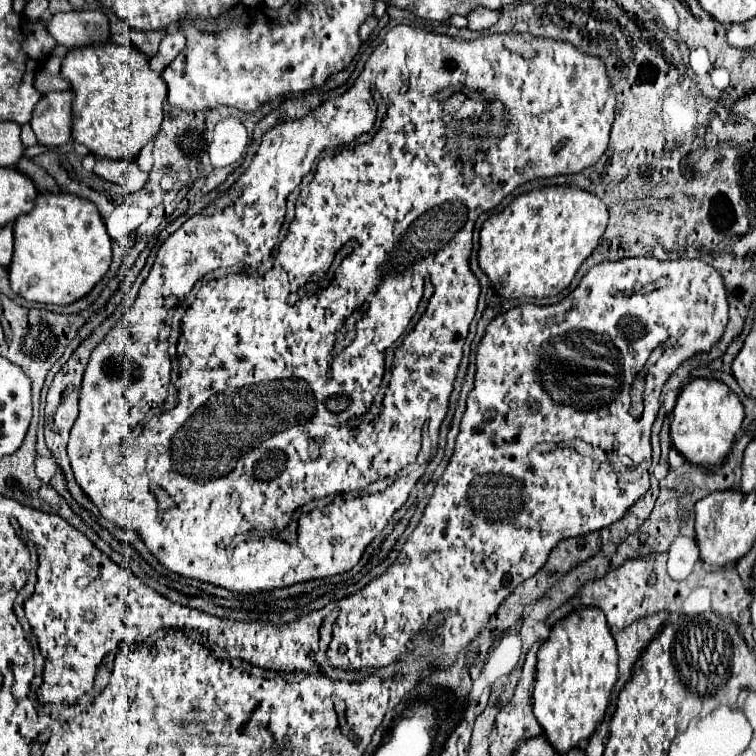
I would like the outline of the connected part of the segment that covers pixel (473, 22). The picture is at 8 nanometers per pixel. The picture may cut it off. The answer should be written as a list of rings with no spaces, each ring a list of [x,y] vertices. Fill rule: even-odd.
[[[477,7],[467,15],[469,29],[485,31],[485,29],[489,29],[491,25],[495,25],[499,21],[499,15],[501,15],[501,11],[491,11],[491,9],[485,9],[485,7]]]

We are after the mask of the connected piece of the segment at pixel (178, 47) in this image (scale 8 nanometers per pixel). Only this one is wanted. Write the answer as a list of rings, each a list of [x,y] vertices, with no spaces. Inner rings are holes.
[[[173,27],[173,29],[167,31],[167,35],[163,37],[163,41],[161,41],[161,45],[159,45],[159,53],[161,53],[167,61],[173,61],[173,59],[185,49],[185,43],[187,43],[187,39],[185,39],[183,31],[179,31],[177,27]]]

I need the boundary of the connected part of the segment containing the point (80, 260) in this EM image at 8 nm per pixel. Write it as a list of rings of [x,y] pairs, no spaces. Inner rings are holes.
[[[43,193],[35,207],[15,221],[15,253],[11,259],[11,289],[35,303],[71,305],[83,299],[111,265],[111,237],[89,199],[75,193]]]

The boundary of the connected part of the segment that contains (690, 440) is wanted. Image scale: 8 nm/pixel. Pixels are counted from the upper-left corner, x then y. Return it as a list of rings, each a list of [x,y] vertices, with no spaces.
[[[693,379],[679,393],[673,409],[671,419],[673,447],[691,465],[699,465],[707,473],[715,473],[725,463],[735,443],[735,437],[743,423],[743,415],[745,413],[739,397],[725,383],[715,379]]]

